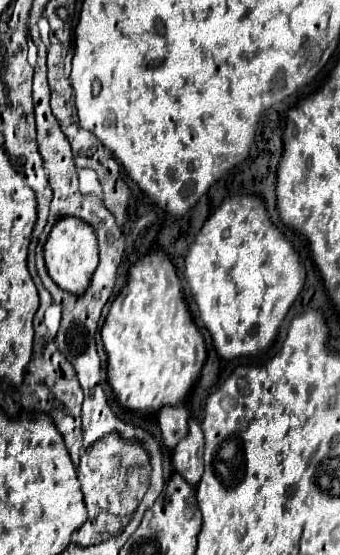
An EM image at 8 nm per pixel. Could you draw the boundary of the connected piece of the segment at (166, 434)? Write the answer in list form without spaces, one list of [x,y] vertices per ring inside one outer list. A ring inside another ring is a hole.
[[[168,406],[158,412],[158,424],[166,448],[174,448],[188,434],[188,410],[186,406]]]

